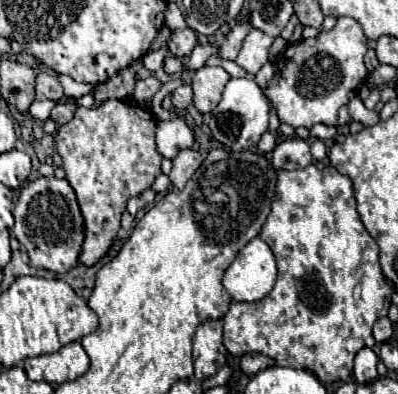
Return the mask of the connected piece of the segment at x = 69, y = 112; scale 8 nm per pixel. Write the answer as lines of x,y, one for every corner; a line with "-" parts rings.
59,102
53,110
51,110
51,118
57,122
57,124
65,124
73,118
75,114
75,106
69,104
69,102

